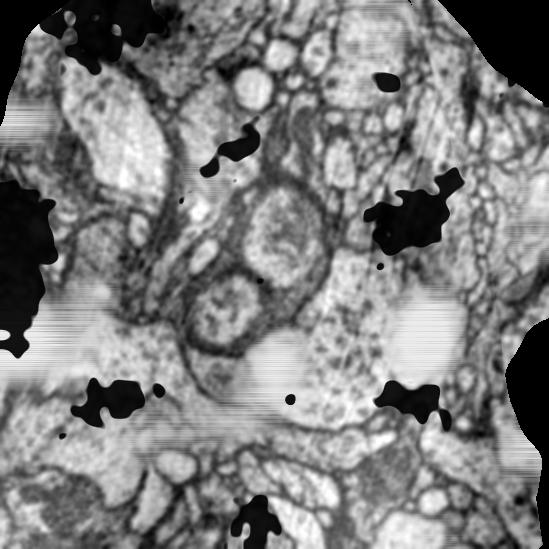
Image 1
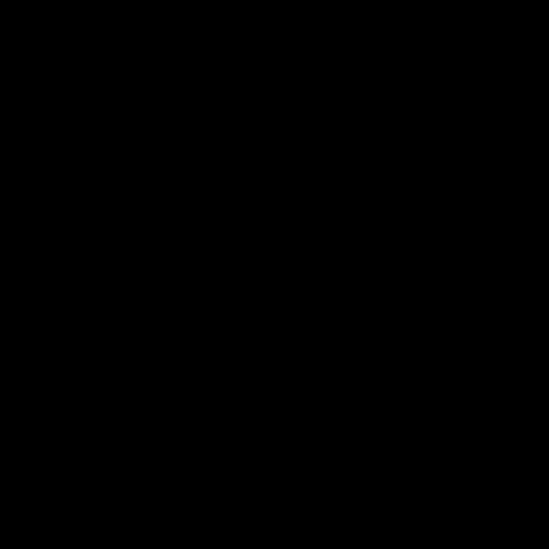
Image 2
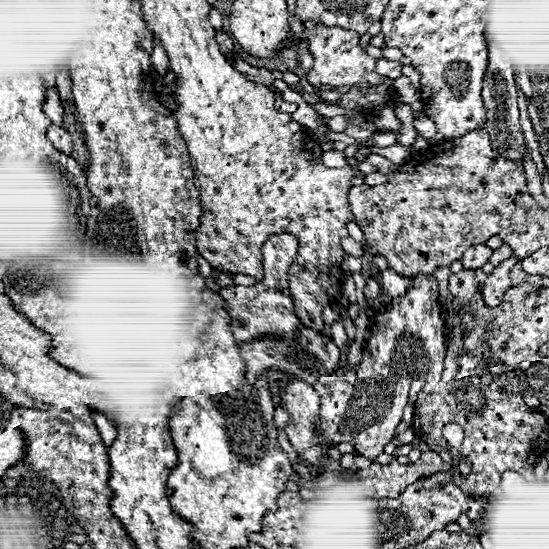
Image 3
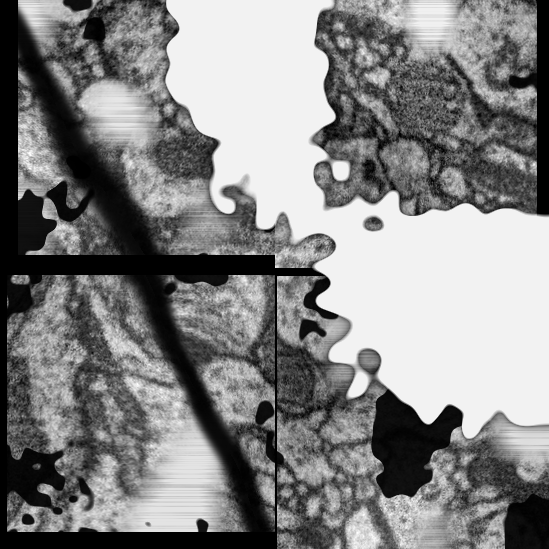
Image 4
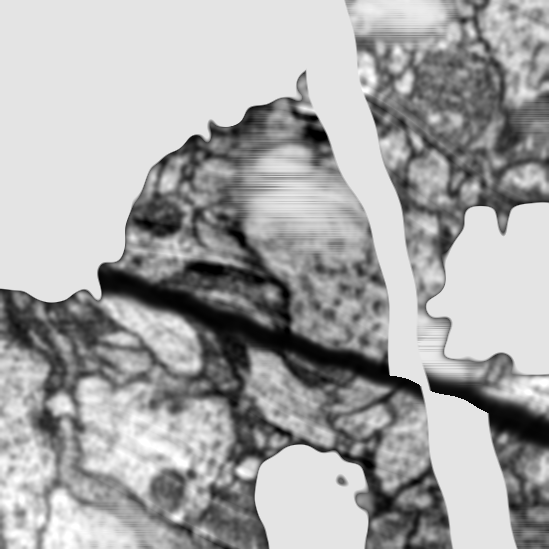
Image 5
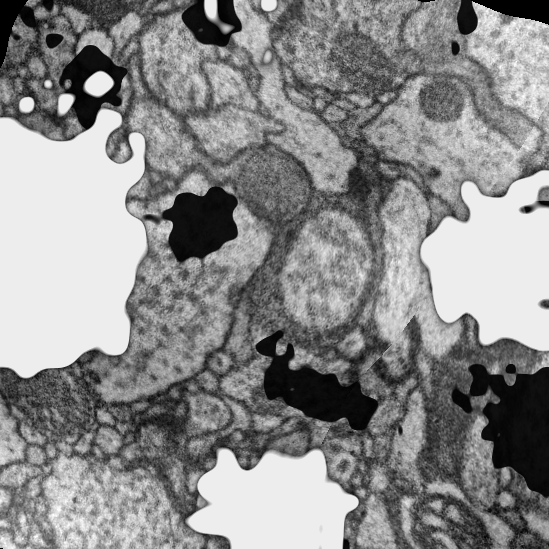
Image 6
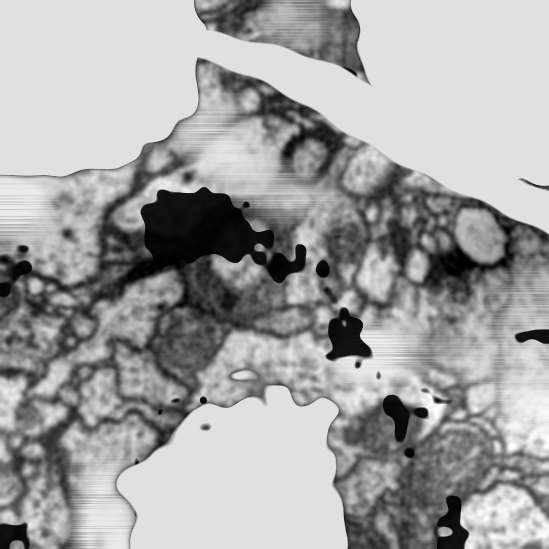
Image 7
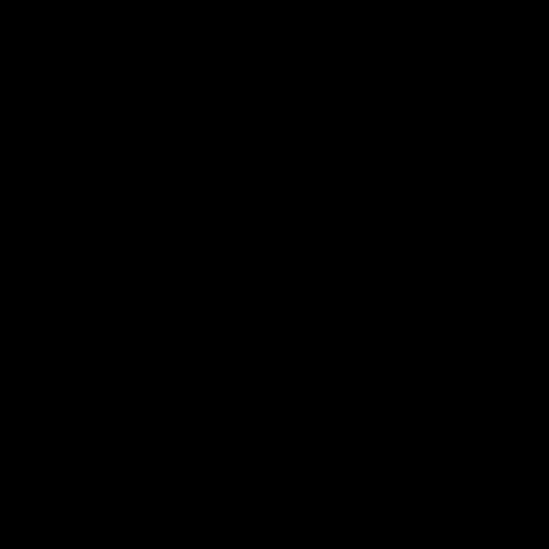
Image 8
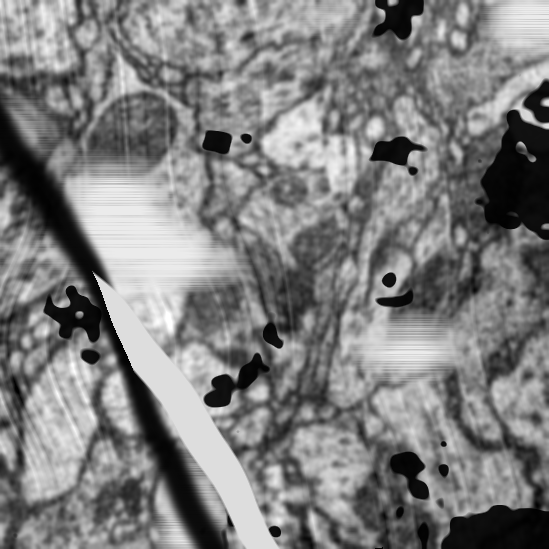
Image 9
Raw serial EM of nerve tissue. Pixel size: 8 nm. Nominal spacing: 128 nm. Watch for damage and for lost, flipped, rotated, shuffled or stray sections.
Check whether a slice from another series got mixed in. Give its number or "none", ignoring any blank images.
3

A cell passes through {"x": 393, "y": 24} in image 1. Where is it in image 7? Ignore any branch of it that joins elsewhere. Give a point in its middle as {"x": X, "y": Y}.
{"x": 373, "y": 168}

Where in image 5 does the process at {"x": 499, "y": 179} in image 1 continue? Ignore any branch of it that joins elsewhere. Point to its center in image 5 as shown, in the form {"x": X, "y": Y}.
{"x": 397, "y": 60}

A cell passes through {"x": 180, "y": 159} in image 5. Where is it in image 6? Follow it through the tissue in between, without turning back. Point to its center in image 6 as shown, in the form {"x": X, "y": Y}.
{"x": 265, "y": 421}

